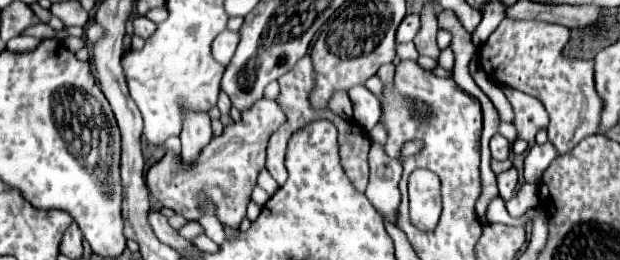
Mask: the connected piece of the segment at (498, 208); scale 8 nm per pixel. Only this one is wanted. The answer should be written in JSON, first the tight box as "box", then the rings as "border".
{"box":[487,198,543,227],"border":[[[495,198],[491,204],[489,204],[489,210],[487,210],[487,222],[501,222],[501,224],[509,224],[509,226],[522,226],[524,227],[529,221],[538,216],[543,211],[541,206],[532,208],[527,211],[525,216],[521,218],[513,218],[509,216],[509,212],[505,210],[505,202],[501,198]]]}

